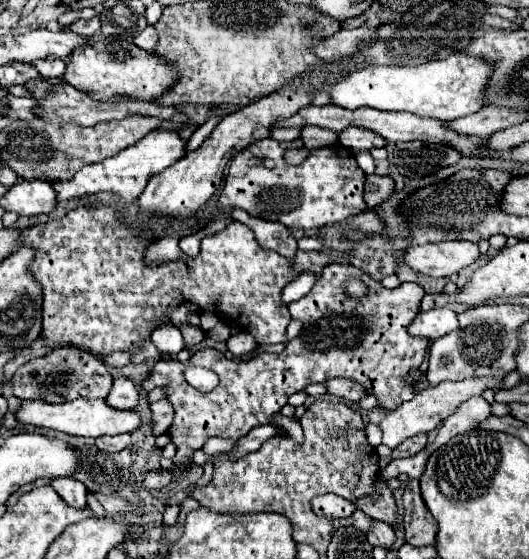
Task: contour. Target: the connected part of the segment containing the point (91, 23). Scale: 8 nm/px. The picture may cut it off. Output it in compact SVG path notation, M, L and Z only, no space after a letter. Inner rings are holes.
M93 16L91 20L77 20L77 22L73 22L73 24L69 26L71 32L75 32L75 34L79 34L79 36L87 36L87 38L93 36L93 34L97 34L99 28L101 28L99 16Z

